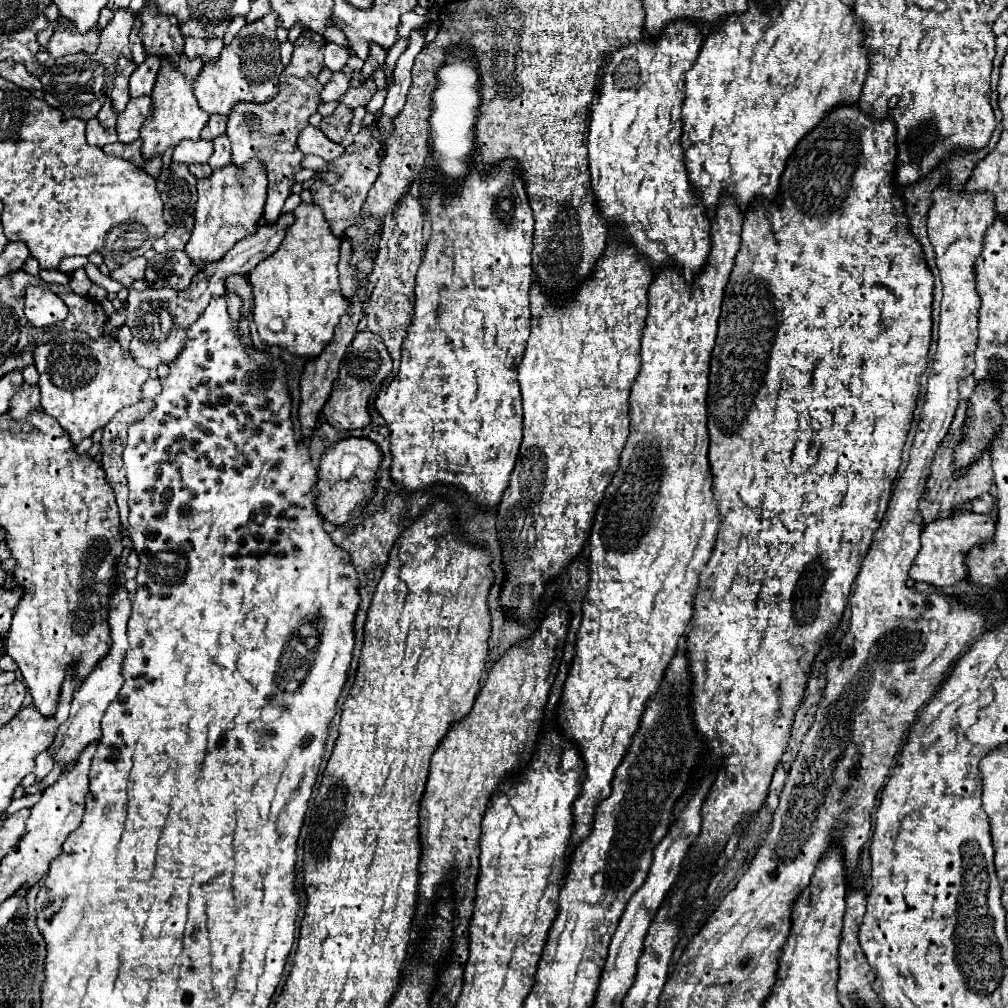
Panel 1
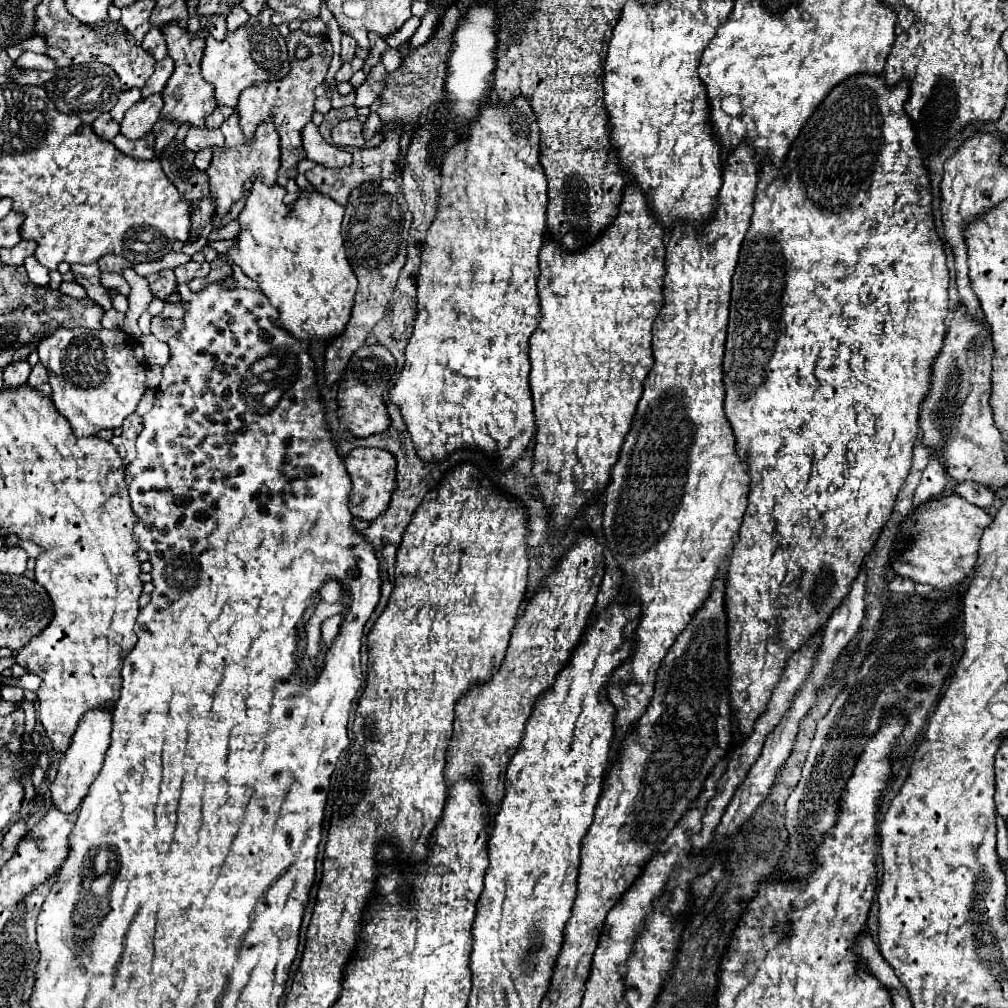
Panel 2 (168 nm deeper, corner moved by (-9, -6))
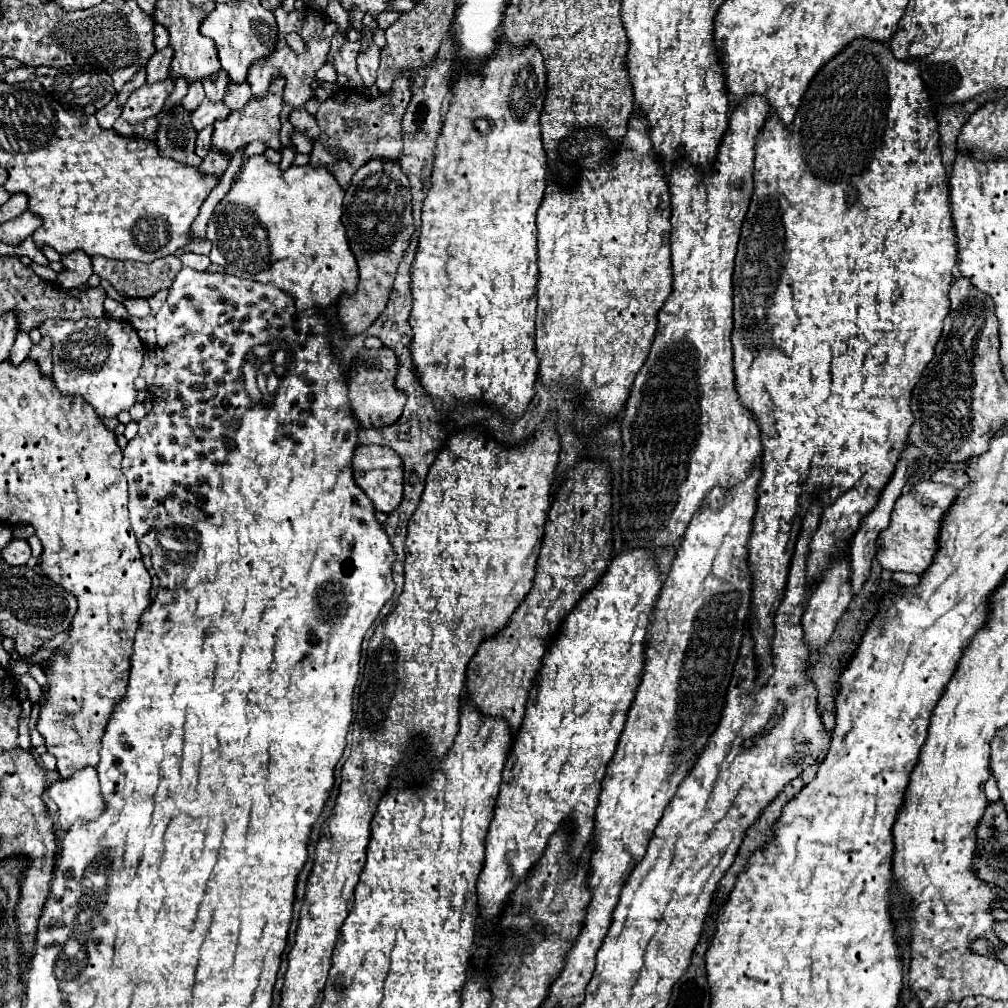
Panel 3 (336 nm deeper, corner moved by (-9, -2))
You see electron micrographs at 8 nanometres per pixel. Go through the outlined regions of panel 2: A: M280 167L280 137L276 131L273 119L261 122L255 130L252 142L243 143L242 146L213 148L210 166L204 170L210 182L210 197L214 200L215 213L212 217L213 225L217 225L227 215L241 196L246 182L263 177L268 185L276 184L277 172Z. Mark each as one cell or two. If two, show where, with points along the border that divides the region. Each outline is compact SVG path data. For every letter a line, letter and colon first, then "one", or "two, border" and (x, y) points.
A: one

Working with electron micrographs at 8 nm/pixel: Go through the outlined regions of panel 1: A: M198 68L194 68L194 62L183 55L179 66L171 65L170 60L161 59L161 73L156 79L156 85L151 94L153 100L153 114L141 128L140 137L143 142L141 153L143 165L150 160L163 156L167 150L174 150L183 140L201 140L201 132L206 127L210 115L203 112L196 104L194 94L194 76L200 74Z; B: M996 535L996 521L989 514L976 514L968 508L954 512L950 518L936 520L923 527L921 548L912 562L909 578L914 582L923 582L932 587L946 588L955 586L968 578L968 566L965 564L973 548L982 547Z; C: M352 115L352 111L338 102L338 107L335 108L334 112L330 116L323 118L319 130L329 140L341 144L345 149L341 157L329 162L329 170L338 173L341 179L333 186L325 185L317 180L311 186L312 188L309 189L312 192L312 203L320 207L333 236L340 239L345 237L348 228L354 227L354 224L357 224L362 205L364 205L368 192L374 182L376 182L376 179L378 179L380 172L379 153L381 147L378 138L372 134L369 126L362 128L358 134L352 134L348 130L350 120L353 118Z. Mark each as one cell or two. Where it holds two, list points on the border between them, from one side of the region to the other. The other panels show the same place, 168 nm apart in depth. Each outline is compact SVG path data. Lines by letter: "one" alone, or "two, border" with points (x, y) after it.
A: one
B: one
C: one

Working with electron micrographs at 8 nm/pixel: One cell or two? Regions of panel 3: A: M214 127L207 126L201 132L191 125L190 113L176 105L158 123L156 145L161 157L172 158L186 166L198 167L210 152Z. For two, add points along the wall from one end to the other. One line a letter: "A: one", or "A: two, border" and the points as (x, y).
A: two, border (198, 132), (195, 141), (195, 152), (202, 159)

